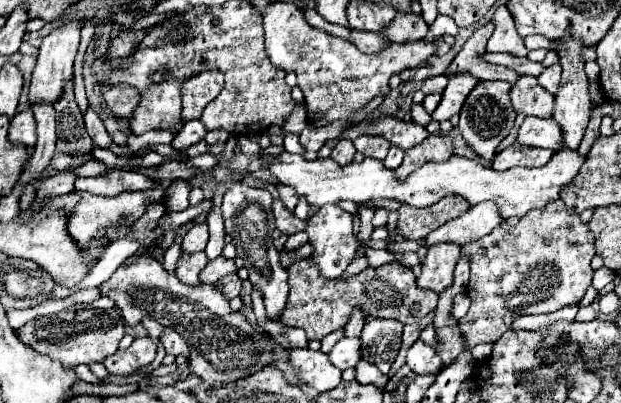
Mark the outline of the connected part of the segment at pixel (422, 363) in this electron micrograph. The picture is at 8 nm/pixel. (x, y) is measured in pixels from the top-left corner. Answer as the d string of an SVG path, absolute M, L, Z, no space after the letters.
M416 341L410 349L408 349L408 357L406 357L406 365L416 371L416 373L440 373L442 369L442 359L438 359L434 347L426 345L424 341Z

